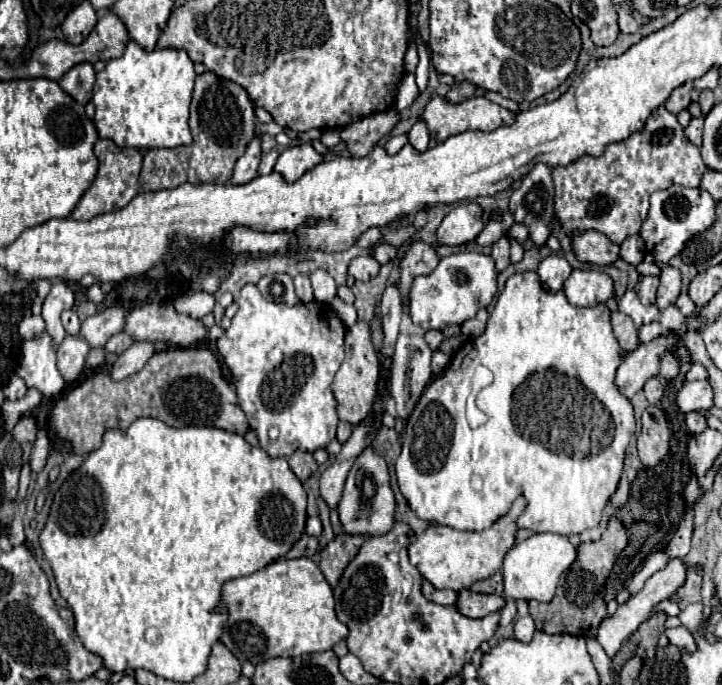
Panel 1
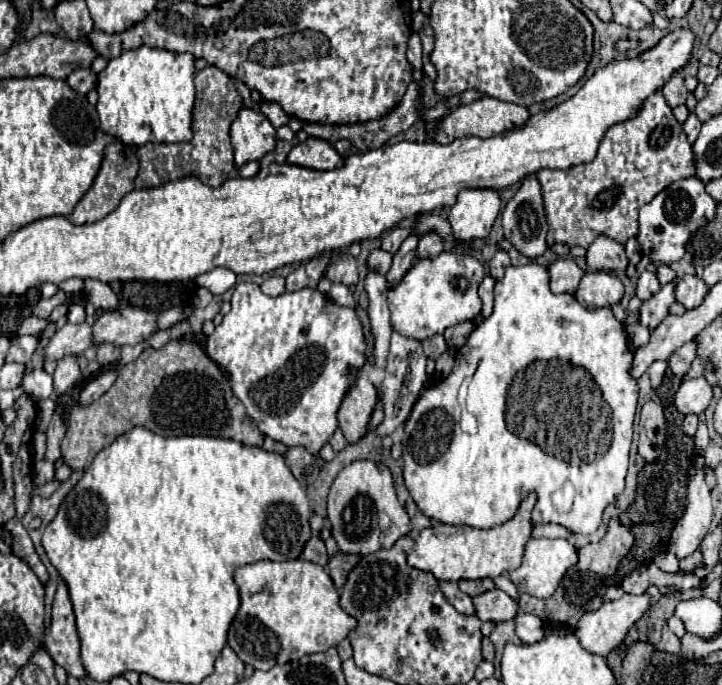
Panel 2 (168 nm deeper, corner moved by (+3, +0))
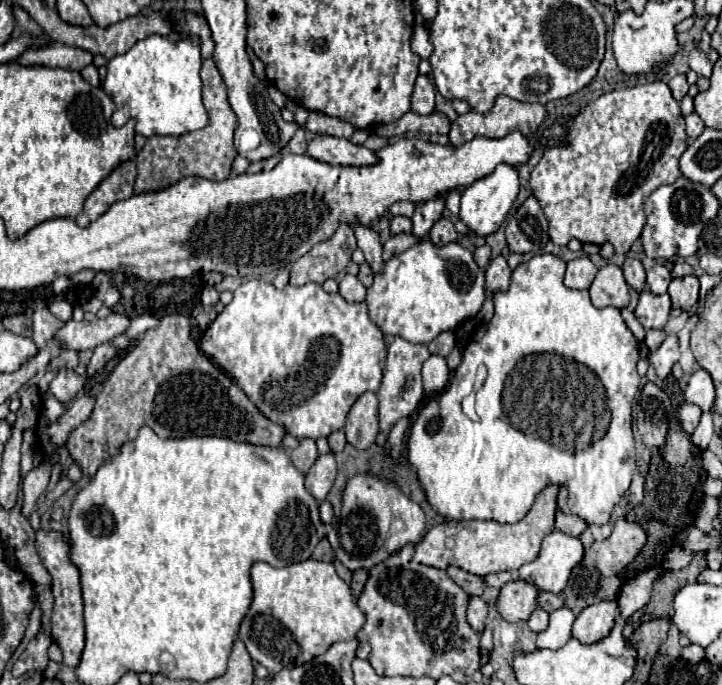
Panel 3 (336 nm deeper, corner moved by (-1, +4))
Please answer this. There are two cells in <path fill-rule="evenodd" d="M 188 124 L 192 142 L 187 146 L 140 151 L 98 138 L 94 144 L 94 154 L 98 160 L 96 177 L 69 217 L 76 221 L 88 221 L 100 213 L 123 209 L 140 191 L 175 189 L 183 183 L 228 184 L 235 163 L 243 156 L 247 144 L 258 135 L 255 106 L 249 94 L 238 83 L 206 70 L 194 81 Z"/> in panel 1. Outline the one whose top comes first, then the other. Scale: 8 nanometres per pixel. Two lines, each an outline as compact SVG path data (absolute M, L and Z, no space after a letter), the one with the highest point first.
M209 70L196 76L194 81L188 124L192 135L190 145L143 151L138 181L142 192L175 189L183 183L228 184L235 163L243 156L247 144L258 135L255 106L247 91Z
M98 138L94 144L94 154L98 160L97 174L69 216L76 221L88 221L100 213L123 209L141 191L138 181L143 151L131 147L119 147L114 141Z

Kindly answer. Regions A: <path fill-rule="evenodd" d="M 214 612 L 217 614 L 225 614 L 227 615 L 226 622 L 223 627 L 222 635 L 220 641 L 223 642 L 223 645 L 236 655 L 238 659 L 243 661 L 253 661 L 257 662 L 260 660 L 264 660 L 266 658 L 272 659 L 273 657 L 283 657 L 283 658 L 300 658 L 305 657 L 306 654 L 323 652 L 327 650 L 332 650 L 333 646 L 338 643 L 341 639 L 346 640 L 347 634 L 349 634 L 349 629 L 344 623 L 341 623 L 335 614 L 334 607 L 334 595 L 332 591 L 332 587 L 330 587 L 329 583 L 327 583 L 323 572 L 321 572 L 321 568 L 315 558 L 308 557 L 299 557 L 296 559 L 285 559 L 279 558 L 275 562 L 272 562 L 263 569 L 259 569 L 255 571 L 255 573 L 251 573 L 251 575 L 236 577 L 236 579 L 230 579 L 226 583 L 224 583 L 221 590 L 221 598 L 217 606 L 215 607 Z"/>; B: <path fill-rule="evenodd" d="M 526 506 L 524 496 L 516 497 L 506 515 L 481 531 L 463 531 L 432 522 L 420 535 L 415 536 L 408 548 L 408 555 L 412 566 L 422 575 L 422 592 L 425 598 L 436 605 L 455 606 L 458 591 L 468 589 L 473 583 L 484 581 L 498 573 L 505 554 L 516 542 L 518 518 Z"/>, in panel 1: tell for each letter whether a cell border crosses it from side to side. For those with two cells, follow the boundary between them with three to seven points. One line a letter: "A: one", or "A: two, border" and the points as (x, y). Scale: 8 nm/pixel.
A: one
B: two, border (423, 579), (427, 580), (437, 589), (450, 589), (457, 592)

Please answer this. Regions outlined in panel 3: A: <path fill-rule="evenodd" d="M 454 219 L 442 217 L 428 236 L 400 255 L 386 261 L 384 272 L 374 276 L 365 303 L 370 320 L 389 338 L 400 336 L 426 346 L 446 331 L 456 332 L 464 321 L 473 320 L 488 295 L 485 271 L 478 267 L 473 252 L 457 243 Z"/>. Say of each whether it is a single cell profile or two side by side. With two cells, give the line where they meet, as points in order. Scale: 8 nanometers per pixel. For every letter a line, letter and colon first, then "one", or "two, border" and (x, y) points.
A: two, border (427, 238), (437, 246), (452, 241), (456, 242)

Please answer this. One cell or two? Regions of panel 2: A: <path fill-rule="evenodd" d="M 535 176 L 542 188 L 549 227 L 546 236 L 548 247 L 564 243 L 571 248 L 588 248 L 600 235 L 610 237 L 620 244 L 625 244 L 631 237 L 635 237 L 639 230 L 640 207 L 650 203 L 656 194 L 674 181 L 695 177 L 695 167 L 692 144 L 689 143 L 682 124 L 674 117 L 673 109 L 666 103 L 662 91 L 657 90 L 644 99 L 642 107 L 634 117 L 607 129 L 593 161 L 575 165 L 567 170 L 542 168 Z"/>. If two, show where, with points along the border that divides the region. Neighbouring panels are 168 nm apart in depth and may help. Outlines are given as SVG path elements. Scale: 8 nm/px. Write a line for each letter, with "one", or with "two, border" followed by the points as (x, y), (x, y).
A: one

